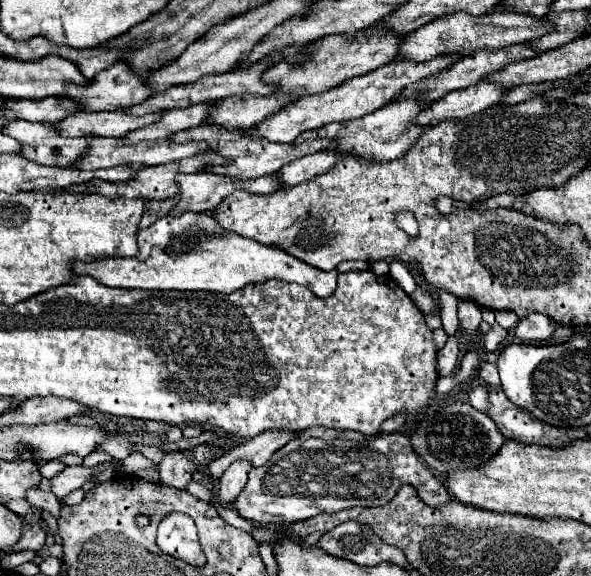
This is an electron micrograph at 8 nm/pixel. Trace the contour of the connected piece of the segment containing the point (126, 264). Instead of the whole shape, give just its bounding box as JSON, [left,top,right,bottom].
[73,213,337,297]

